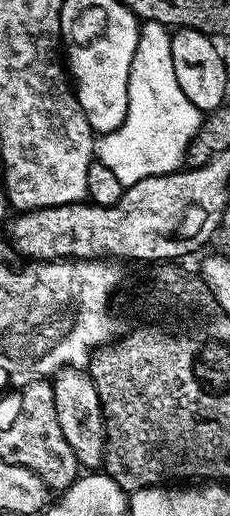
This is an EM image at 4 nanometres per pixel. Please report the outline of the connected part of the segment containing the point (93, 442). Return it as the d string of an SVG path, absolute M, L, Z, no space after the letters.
M63 366L51 375L50 381L54 392L54 412L58 416L58 428L62 428L66 444L70 444L70 452L74 452L77 463L85 471L92 472L103 467L108 433L104 427L104 413L98 400L98 388L94 388L91 374L79 366Z

